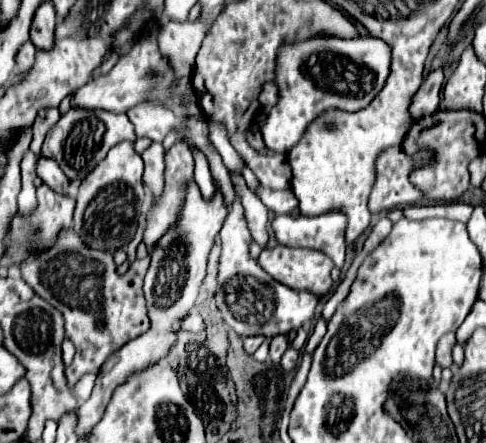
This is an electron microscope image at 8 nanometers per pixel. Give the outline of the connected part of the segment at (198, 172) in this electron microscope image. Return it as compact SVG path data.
M187 144L192 156L194 156L194 180L198 182L204 198L210 198L214 192L214 184L212 184L212 178L210 178L210 168L208 168L208 158L196 147Z

